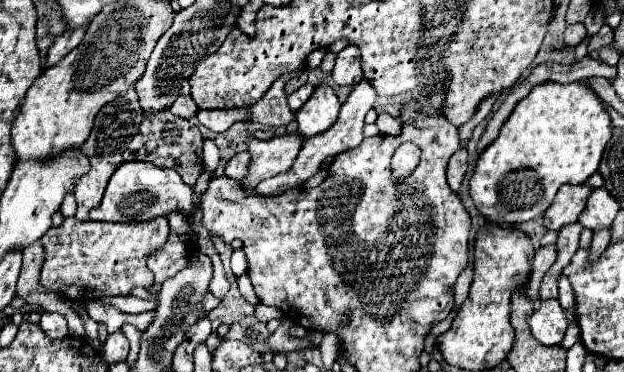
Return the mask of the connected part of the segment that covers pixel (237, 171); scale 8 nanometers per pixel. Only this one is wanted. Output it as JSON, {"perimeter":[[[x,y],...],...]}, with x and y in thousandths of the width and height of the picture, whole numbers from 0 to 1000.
{"perimeter":[[[386,409],[365,433],[359,470],[365,478],[386,484],[394,473],[401,441],[401,414]]]}

